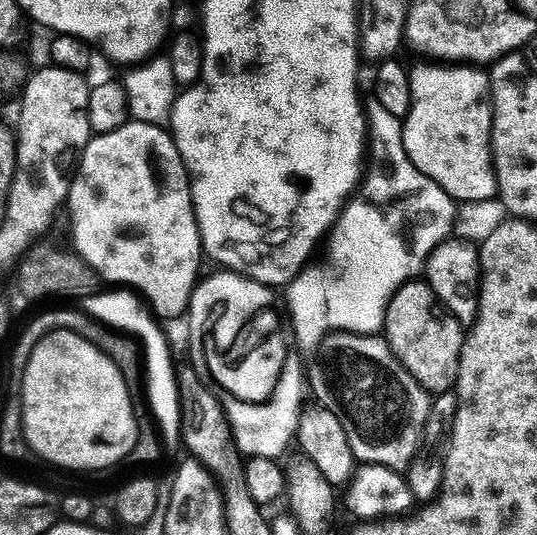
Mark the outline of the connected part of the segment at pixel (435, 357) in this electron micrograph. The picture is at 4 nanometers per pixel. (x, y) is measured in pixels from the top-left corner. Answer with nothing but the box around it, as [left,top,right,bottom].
[382,280,465,394]

